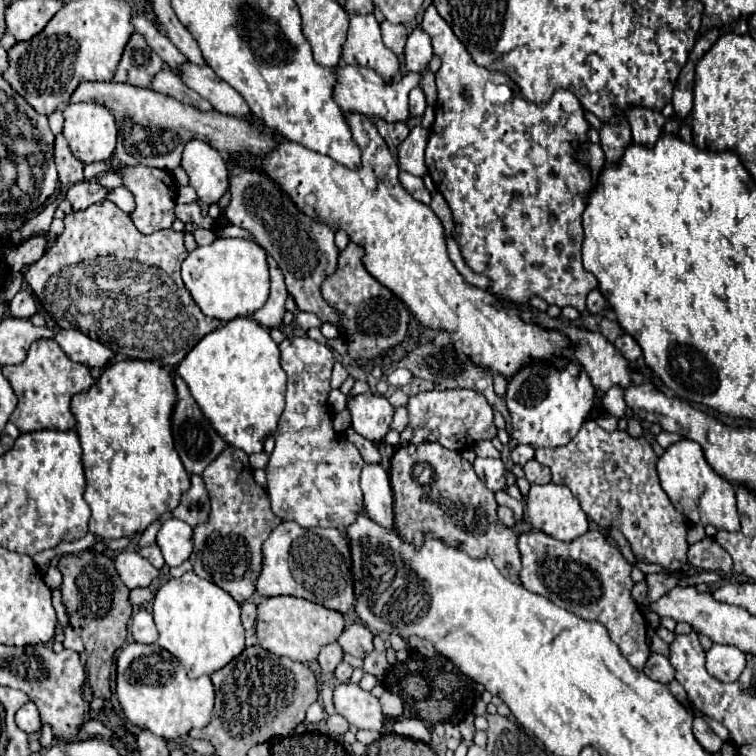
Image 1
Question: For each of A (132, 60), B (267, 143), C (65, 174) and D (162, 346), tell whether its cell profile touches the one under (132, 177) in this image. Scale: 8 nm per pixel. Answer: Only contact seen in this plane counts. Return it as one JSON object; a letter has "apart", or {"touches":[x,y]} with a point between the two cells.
{"A":"apart","B":{"touches":[147,165]},"C":"apart","D":{"touches":[145,233]}}

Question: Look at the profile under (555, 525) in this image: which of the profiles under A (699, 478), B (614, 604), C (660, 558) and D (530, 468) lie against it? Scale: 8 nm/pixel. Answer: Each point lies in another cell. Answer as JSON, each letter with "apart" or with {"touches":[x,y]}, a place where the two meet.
{"A":"apart","B":{"touches":[561,539]},"C":{"touches":[576,497]},"D":{"touches":[541,483]}}

